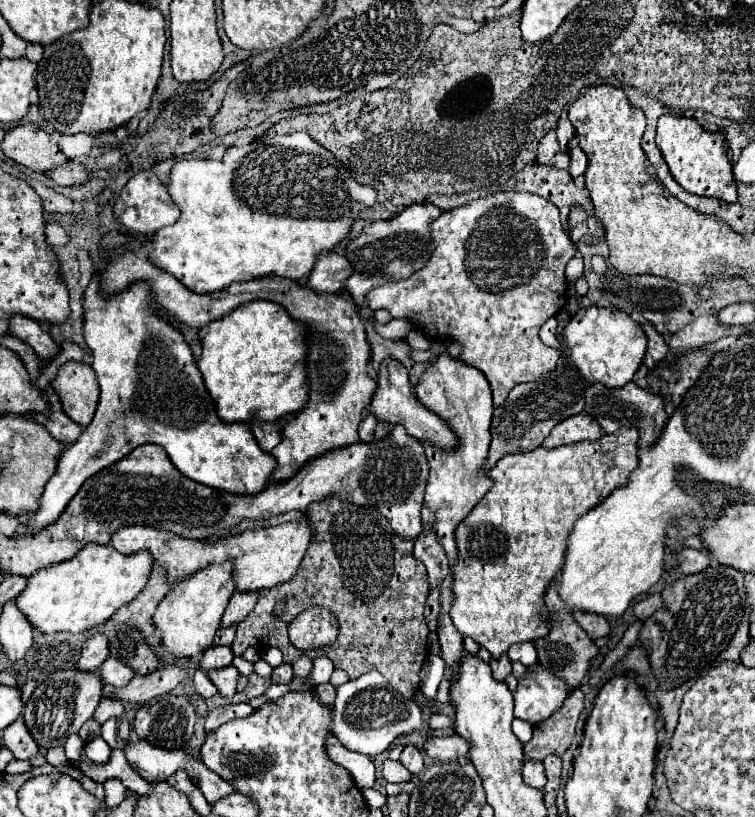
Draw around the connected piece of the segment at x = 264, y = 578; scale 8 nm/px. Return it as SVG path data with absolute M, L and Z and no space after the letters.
M303 518L299 522L287 522L281 526L245 530L241 534L225 536L217 542L203 542L203 540L197 542L165 530L155 530L145 526L127 526L113 534L111 546L121 554L135 554L141 550L151 552L155 564L159 564L165 570L165 578L171 586L177 586L179 582L187 580L191 574L195 574L203 566L231 562L235 592L257 592L263 588L275 588L277 584L289 582L297 574L297 568L307 552L309 540L311 540L311 528L307 524L307 518Z

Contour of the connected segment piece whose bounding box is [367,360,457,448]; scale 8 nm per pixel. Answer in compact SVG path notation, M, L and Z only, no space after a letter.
M385 360L379 368L379 376L377 376L377 392L373 394L373 400L369 404L369 412L373 412L379 420L387 420L389 424L403 424L405 430L415 436L417 440L429 440L439 448L453 448L457 444L455 434L447 428L445 422L441 422L441 418L433 412L429 412L427 408L423 408L423 404L419 404L413 386L409 382L409 374L407 368L403 364L397 364L397 360Z

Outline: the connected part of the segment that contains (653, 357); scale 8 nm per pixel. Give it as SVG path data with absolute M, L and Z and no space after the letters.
M641 322L641 328L643 328L645 336L647 336L647 354L645 354L645 360L643 362L651 370L651 368L655 368L657 362L665 360L669 348L667 348L663 336L659 336L657 330L649 322Z

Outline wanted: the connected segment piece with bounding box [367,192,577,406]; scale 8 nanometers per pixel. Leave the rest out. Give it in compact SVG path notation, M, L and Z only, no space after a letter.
M497 192L493 196L485 196L485 198L479 198L479 200L473 200L461 208L455 208L455 210L447 210L443 212L439 218L435 218L431 222L431 238L433 238L433 254L431 258L427 260L425 268L417 270L413 276L409 276L407 280L397 280L397 282L385 282L383 286L377 286L373 288L369 294L367 294L367 302L369 302L369 308L371 310L389 310L393 318L401 318L401 320L407 320L413 324L415 330L423 332L427 338L431 340L439 340L439 342L459 342L461 344L461 354L459 354L459 360L473 366L473 368L479 368L487 382L491 384L491 390L493 390L493 404L495 406L501 406L505 400L507 400L507 394L511 392L511 388L515 388L517 384L523 384L523 382L533 382L537 380L539 376L551 372L555 366L557 366L557 360L561 356L559 350L555 348L549 348L545 346L541 340L539 340L539 328L545 324L545 320L549 316L555 316L565 304L567 304L567 296L565 296L565 264L577 254L577 248L575 244L571 242L571 238L567 236L567 232L563 230L561 222L559 222L559 210L555 204L551 204L549 200L541 198L541 196L535 196L535 194L529 194L529 192Z

